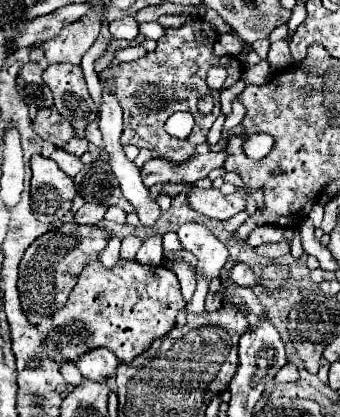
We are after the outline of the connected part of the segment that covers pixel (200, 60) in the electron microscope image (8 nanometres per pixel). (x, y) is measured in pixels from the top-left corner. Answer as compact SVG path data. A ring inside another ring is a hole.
M196 18L180 28L168 28L166 34L158 40L158 46L154 52L148 52L144 58L136 62L122 62L108 70L104 70L104 78L108 86L116 92L118 102L124 110L124 124L122 124L122 144L134 144L136 148L148 148L152 150L152 158L168 160L168 162L182 162L188 160L194 154L194 148L198 144L206 142L206 134L214 120L220 116L218 96L220 92L212 92L206 86L206 72L214 64L222 64L228 70L228 78L224 82L224 88L234 86L242 78L242 66L234 56L214 56L212 46L216 42L218 34L216 30ZM204 94L212 94L216 100L216 106L210 114L200 114L196 108L198 98ZM178 110L190 112L194 116L194 130L186 140L178 140L168 136L164 130L164 122Z

